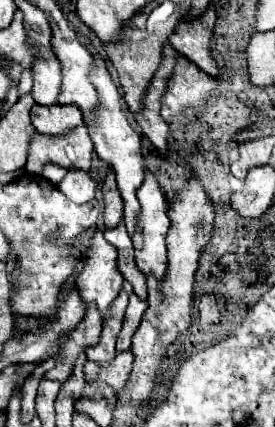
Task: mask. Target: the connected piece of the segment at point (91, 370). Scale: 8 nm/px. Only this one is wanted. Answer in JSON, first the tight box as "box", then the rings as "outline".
{"box":[84,352,132,392],"outline":[[[120,352],[108,366],[96,366],[96,362],[86,362],[84,376],[90,382],[104,382],[116,392],[124,390],[132,372],[132,352]]]}

